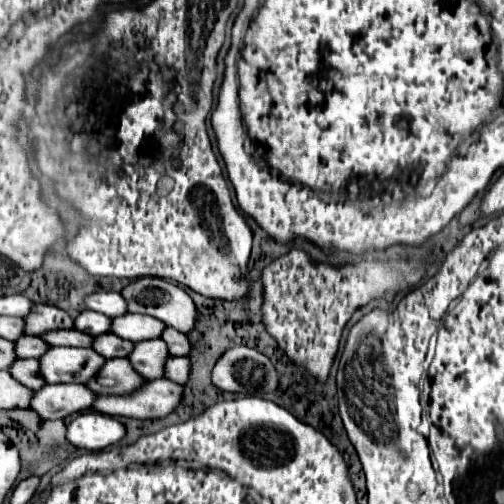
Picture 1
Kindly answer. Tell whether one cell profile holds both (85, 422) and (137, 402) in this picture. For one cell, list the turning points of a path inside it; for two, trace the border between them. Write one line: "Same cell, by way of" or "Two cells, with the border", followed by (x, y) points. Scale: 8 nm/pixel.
Two cells, with the border (93, 410), (100, 412), (101, 414), (108, 414), (109, 416), (120, 418)

